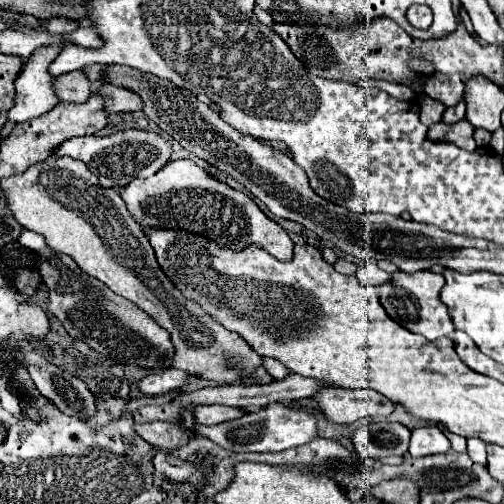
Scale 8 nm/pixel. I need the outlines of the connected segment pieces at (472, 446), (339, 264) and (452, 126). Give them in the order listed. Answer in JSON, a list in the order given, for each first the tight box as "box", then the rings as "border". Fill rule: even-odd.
[{"box":[469,439,487,467],"border":[[[469,439],[469,457],[475,461],[475,463],[479,463],[479,465],[483,465],[483,467],[487,467],[487,457],[485,457],[485,443],[481,441],[481,439]]]},{"box":[333,257,357,275],"border":[[[337,257],[337,261],[333,263],[333,269],[335,269],[337,273],[343,273],[343,275],[355,275],[357,265],[355,265],[353,261],[345,259],[345,257]]]},{"box":[429,119,477,151],"border":[[[461,119],[457,123],[439,121],[439,123],[433,123],[429,127],[431,139],[435,139],[435,141],[439,141],[439,139],[453,141],[453,143],[459,143],[459,147],[463,147],[467,151],[475,151],[477,149],[477,143],[473,139],[473,131],[475,131],[475,127],[467,119]]]}]

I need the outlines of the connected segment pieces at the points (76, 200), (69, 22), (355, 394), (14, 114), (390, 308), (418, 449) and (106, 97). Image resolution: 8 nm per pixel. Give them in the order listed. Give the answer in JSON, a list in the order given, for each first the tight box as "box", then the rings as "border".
[{"box":[1,157,261,383],"border":[[[69,157],[41,161],[29,167],[27,173],[5,179],[1,187],[5,189],[9,209],[25,229],[41,233],[51,249],[71,255],[85,273],[133,301],[171,333],[175,343],[173,367],[217,383],[243,381],[253,369],[261,367],[261,355],[239,335],[215,323],[197,303],[183,299],[181,291],[161,273],[147,235],[131,219],[119,193],[101,187],[83,161]]]},{"box":[45,17,77,33],"border":[[[53,17],[45,23],[45,31],[49,33],[71,33],[77,29],[77,21],[65,17]]]},{"box":[313,385,395,423],"border":[[[325,385],[313,397],[317,401],[319,411],[331,423],[357,423],[359,419],[381,421],[385,419],[395,405],[373,389],[343,389]]]},{"box":[7,47,61,123],"border":[[[39,47],[33,51],[33,55],[27,59],[25,69],[21,71],[21,75],[15,79],[15,103],[13,107],[7,111],[7,119],[11,123],[23,123],[35,117],[45,115],[47,111],[51,111],[59,101],[55,99],[55,91],[51,87],[51,75],[47,71],[49,63],[59,55],[61,47]]]},{"box":[377,271,455,341],"border":[[[395,271],[387,283],[377,285],[379,301],[385,307],[387,315],[397,323],[403,323],[405,329],[411,333],[419,333],[429,341],[435,341],[443,335],[449,335],[455,327],[447,315],[447,307],[439,299],[439,275],[433,271],[419,271],[419,273],[403,273]]]},{"box":[411,425,451,457],"border":[[[427,425],[413,429],[411,433],[411,457],[425,457],[425,455],[437,455],[451,449],[449,439],[439,431],[437,425]]]},{"box":[99,85,141,113],"border":[[[101,85],[99,95],[103,95],[103,109],[107,113],[123,113],[123,111],[139,111],[141,99],[139,95],[135,95],[133,91],[127,91],[123,87],[115,87],[115,85]]]}]

